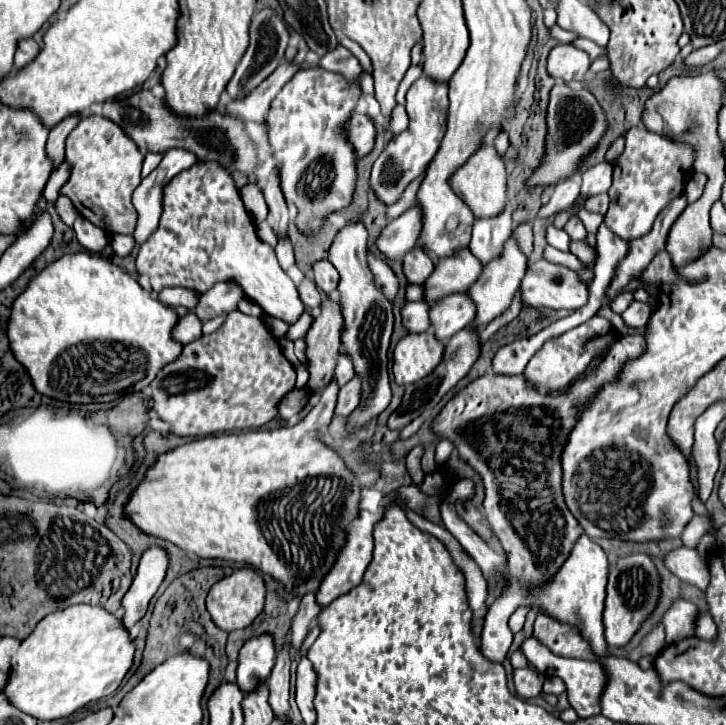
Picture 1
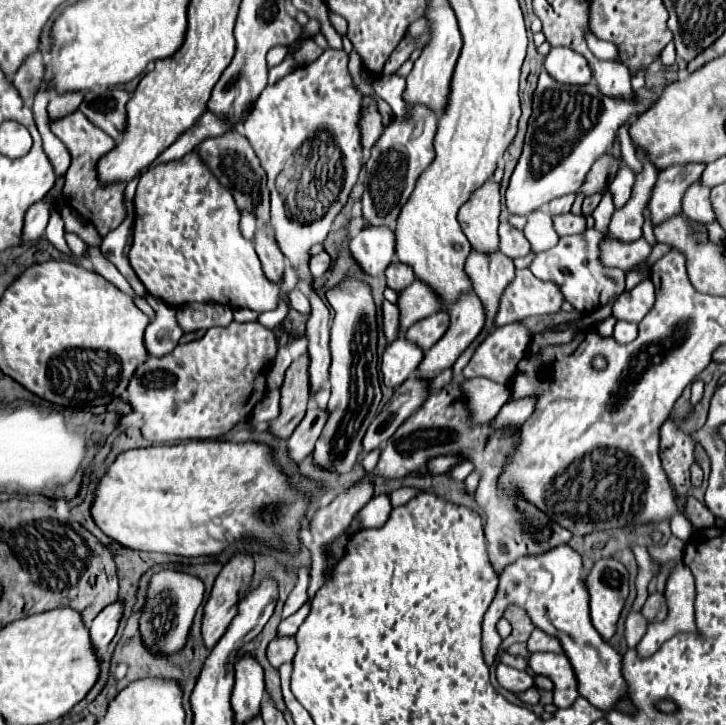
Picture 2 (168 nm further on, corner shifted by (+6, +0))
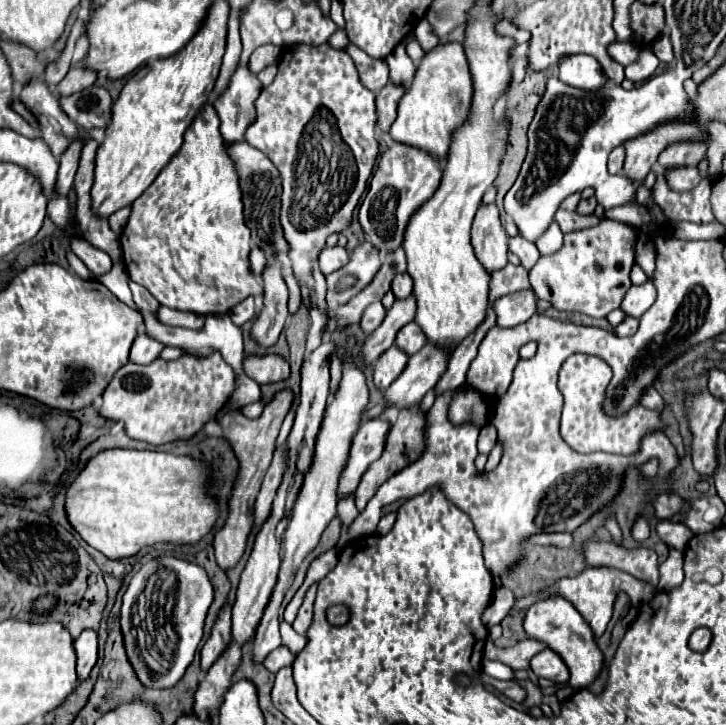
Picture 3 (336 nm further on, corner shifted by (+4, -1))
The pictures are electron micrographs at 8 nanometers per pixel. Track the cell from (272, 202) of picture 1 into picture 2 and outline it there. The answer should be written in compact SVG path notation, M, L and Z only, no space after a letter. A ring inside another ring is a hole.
M263 227L255 233L255 249L257 249L257 255L263 263L263 271L269 279L273 281L281 281L283 277L283 269L285 269L285 255L281 253L281 249L277 247L277 241L271 233L269 227Z

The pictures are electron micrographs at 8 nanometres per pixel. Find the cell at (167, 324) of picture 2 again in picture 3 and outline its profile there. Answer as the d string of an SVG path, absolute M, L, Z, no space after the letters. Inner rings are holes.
M141 334L141 336L135 338L135 342L131 346L129 362L133 362L133 364L151 364L159 356L159 352L163 348L165 346L159 344L157 340L151 340L151 338L147 338L147 336Z

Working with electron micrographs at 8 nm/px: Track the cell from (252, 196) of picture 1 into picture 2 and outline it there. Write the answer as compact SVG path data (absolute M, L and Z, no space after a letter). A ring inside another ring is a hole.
M243 211L241 213L241 233L247 237L247 239L253 239L255 235L255 229L257 229L257 217L249 211Z

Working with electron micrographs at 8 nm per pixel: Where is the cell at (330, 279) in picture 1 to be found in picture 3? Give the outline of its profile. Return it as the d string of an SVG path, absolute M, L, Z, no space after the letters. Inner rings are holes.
M333 246L333 248L325 248L319 256L319 266L321 266L321 272L327 276L335 270L339 270L341 266L345 266L349 262L349 252L347 248L341 248L341 246Z

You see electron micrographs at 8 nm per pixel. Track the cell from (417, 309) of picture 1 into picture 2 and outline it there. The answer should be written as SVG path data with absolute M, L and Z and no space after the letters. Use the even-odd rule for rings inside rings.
M383 301L383 325L387 341L395 341L399 335L399 307L389 301Z

